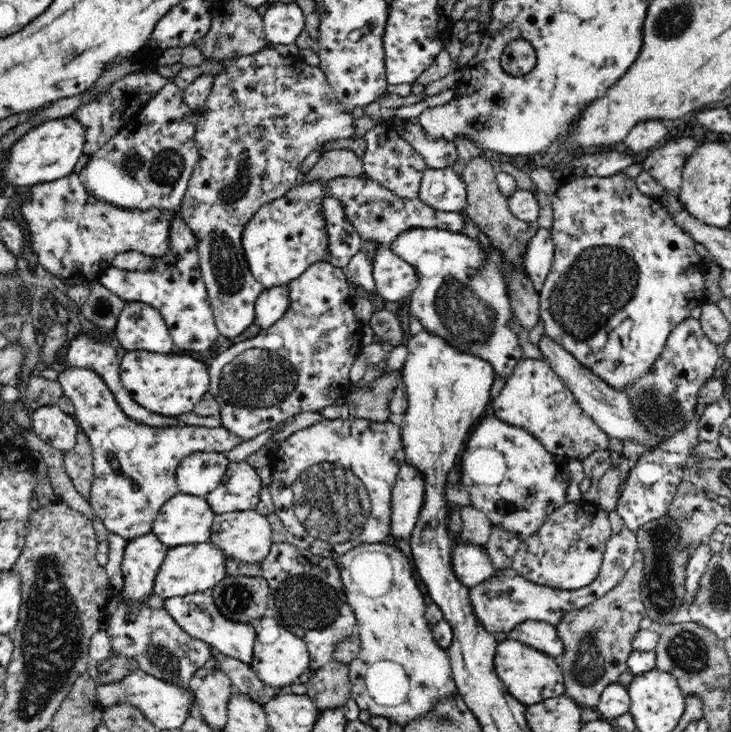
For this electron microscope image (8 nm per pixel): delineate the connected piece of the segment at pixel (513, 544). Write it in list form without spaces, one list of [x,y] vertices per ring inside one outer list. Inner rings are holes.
[[[494,528],[485,548],[493,565],[497,569],[511,571],[511,564],[518,551],[521,539],[518,534]]]

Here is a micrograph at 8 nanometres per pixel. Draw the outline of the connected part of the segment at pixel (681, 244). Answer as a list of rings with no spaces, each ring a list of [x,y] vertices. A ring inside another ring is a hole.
[[[624,171],[614,174],[614,176],[584,176],[564,183],[557,188],[550,200],[553,208],[553,224],[549,230],[556,250],[552,268],[550,268],[550,272],[539,292],[539,314],[544,322],[544,334],[556,341],[558,345],[562,345],[566,351],[578,359],[578,362],[594,371],[610,387],[625,392],[625,388],[629,387],[636,379],[640,379],[654,364],[654,361],[661,356],[661,352],[666,348],[668,335],[683,320],[691,317],[690,310],[704,304],[705,289],[702,283],[702,276],[705,274],[704,260],[694,249],[696,241],[674,222],[672,215],[659,201],[659,197],[650,197],[640,193],[638,187],[636,187],[635,179],[626,175]],[[624,318],[631,318],[634,321],[634,326],[632,326],[632,332],[630,333],[630,349],[624,350],[622,353],[624,358],[622,360],[608,362],[608,360],[604,360],[600,350],[604,348],[604,344],[608,340],[608,334],[618,328]]]

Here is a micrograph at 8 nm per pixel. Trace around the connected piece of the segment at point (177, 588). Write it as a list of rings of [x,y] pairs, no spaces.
[[[210,542],[169,548],[155,576],[154,592],[166,600],[212,590],[222,578],[228,576],[225,572],[225,560],[223,552]]]

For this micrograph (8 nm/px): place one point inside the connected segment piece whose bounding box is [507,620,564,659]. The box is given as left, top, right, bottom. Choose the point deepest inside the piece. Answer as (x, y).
(540, 635)

